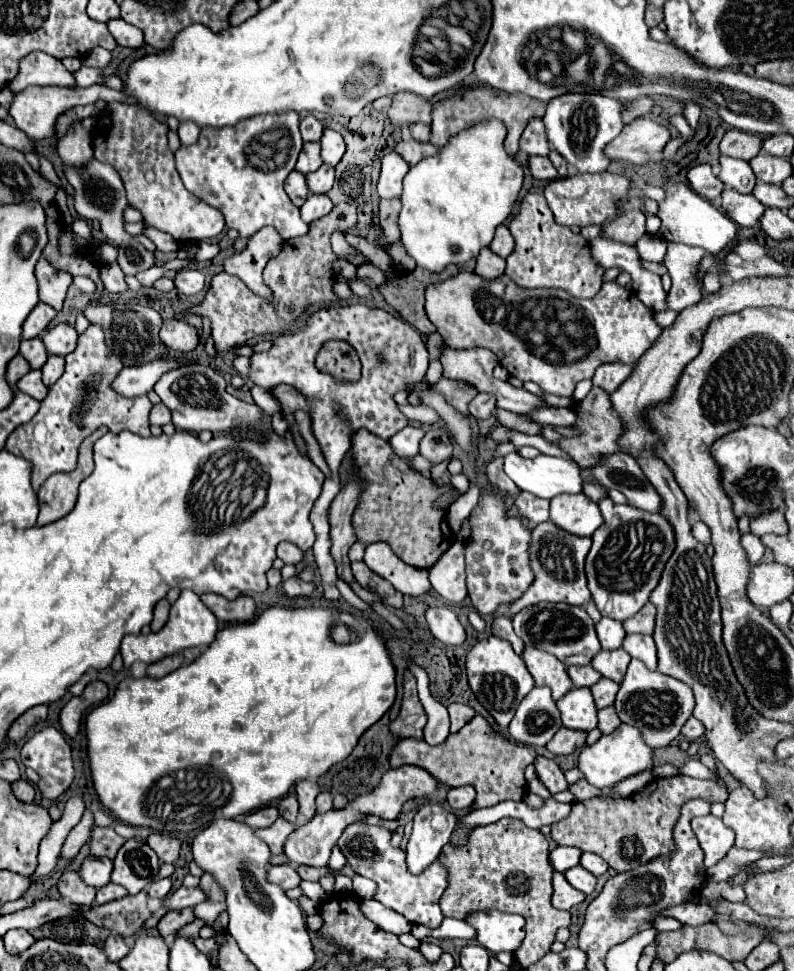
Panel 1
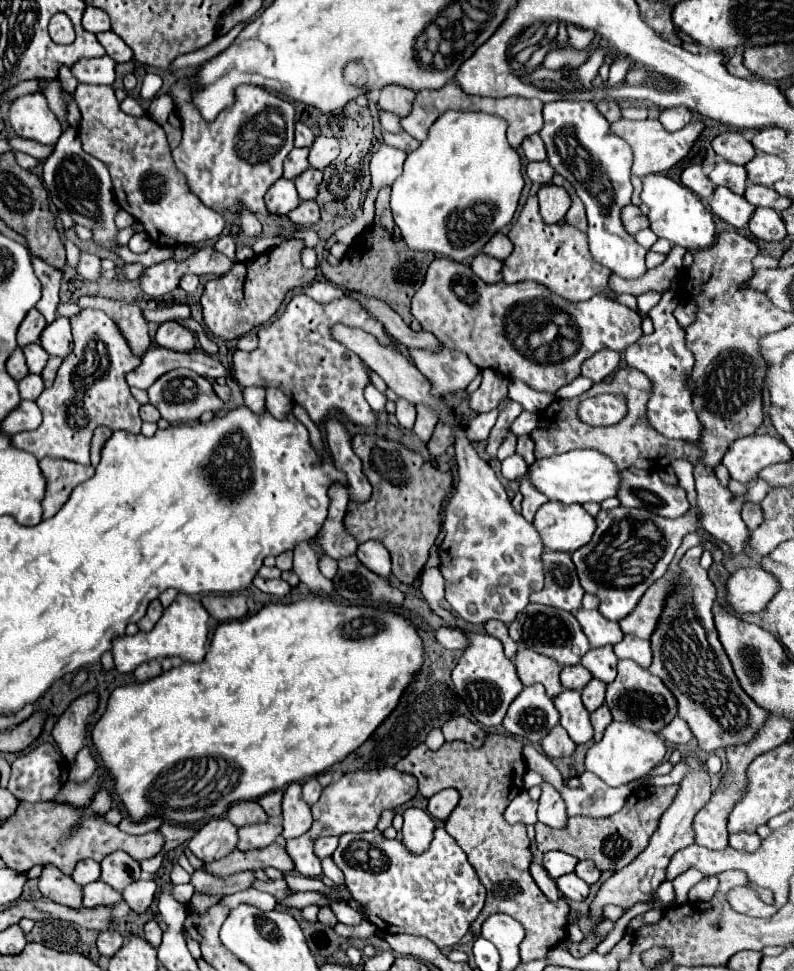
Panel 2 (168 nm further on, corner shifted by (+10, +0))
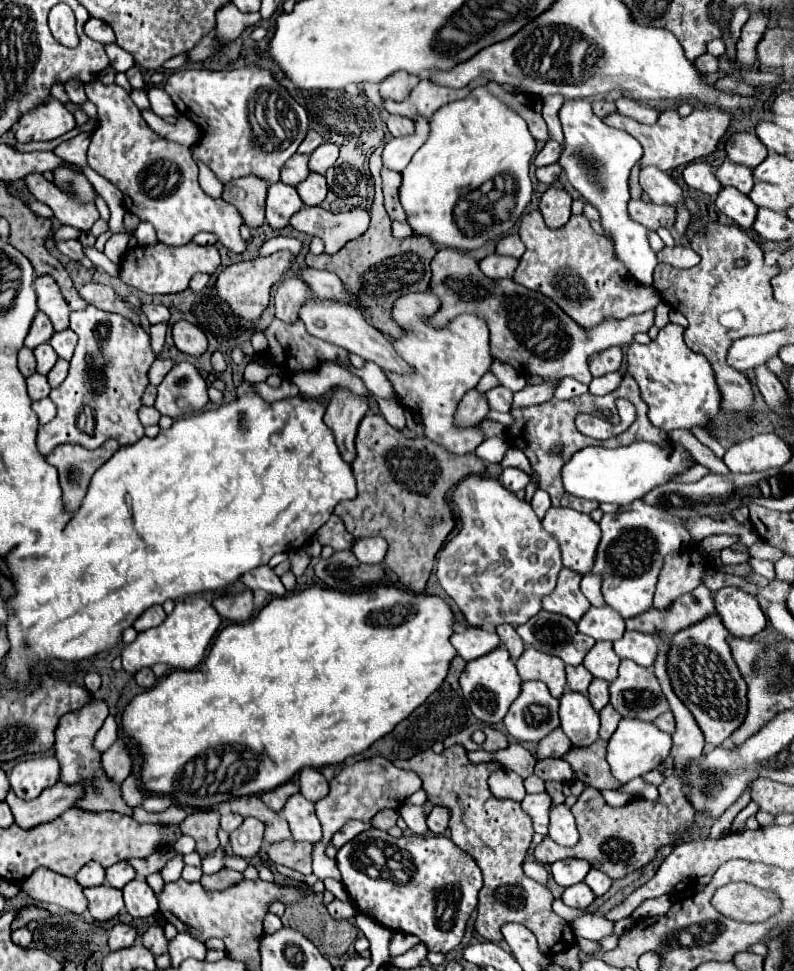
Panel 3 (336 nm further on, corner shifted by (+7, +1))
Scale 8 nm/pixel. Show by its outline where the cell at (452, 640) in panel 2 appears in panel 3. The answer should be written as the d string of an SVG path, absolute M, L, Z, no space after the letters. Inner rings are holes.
M468 627L464 633L454 633L450 637L450 641L464 661L480 659L482 655L488 655L490 651L494 651L502 645L496 633L488 633L484 629L476 629L476 627Z

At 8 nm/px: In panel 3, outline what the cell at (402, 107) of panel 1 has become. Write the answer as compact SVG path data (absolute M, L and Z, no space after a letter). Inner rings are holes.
M396 71L394 75L386 77L380 83L380 95L384 99L392 99L392 101L406 99L406 95L410 93L410 89L414 89L418 85L418 81L420 81L418 75L410 75L406 71Z

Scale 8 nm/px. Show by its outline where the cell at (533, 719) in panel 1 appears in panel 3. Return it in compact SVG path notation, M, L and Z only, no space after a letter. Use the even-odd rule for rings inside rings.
M524 681L522 693L504 717L508 733L518 741L540 741L560 727L558 699L554 699L542 681Z

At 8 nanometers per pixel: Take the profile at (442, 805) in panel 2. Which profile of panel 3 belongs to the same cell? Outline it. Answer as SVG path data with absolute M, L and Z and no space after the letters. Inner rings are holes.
M434 807L432 813L428 815L428 829L434 833L434 835L442 835L448 827L448 811L442 809L442 807Z

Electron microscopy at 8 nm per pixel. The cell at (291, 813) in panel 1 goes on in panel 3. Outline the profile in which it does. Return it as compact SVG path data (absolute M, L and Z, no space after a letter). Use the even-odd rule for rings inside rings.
M288 781L288 783L284 783L282 787L276 787L274 791L266 791L260 799L262 799L270 809L282 811L284 803L288 801L288 797L294 795L294 793L298 793L298 789L300 789L300 787L298 787L294 781Z

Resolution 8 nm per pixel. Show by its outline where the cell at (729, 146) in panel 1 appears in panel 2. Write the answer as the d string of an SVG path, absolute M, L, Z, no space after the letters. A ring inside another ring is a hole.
M725 132L713 140L713 150L727 162L747 164L755 156L753 144L741 132Z

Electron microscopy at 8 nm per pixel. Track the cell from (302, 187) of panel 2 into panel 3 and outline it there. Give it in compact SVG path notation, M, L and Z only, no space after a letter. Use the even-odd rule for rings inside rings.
M310 173L302 183L296 185L296 191L304 205L320 205L326 197L326 179L318 173Z

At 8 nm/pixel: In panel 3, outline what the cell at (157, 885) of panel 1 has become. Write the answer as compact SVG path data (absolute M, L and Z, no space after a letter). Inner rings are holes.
M134 879L124 887L124 903L126 911L136 919L144 919L158 913L158 899L150 885L144 881Z

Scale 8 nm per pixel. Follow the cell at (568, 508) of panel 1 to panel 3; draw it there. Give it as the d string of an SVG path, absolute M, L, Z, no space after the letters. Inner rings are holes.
M550 507L542 519L542 529L560 543L564 567L578 575L588 575L594 565L594 555L600 543L600 527L590 515L574 509Z

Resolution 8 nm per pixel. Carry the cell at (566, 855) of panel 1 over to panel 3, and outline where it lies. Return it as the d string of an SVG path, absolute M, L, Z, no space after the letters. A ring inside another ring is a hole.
M562 859L552 863L552 877L562 887L582 883L588 871L590 871L590 863L586 863L584 859Z

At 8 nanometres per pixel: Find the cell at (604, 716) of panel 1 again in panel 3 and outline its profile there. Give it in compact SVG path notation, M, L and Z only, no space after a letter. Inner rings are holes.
M606 705L602 711L600 711L600 721L602 721L602 729L600 729L600 739L608 741L612 737L612 733L616 731L618 723L620 723L622 715L618 715L618 711L614 711L614 707Z

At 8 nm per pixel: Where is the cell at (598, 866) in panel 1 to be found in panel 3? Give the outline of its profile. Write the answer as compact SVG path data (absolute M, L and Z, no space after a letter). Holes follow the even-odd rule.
M592 869L588 875L586 875L586 879L584 879L584 883L596 893L596 895L604 895L608 889L610 889L610 885L612 885L612 879L608 877L608 875L604 875L602 871L598 871L598 869Z

